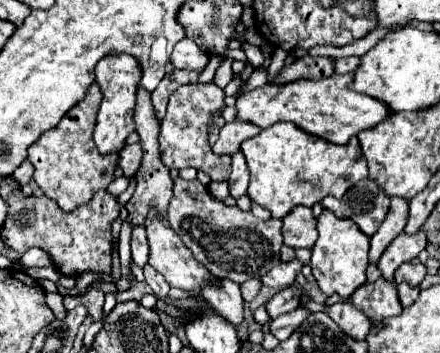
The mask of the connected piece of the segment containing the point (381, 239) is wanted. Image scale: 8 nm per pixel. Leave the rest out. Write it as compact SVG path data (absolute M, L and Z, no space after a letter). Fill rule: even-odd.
M391 197L389 213L387 213L385 221L381 223L379 231L371 237L371 251L369 251L371 263L377 263L381 253L385 251L385 247L393 241L393 237L403 231L407 217L409 217L409 201L401 199L401 197Z

